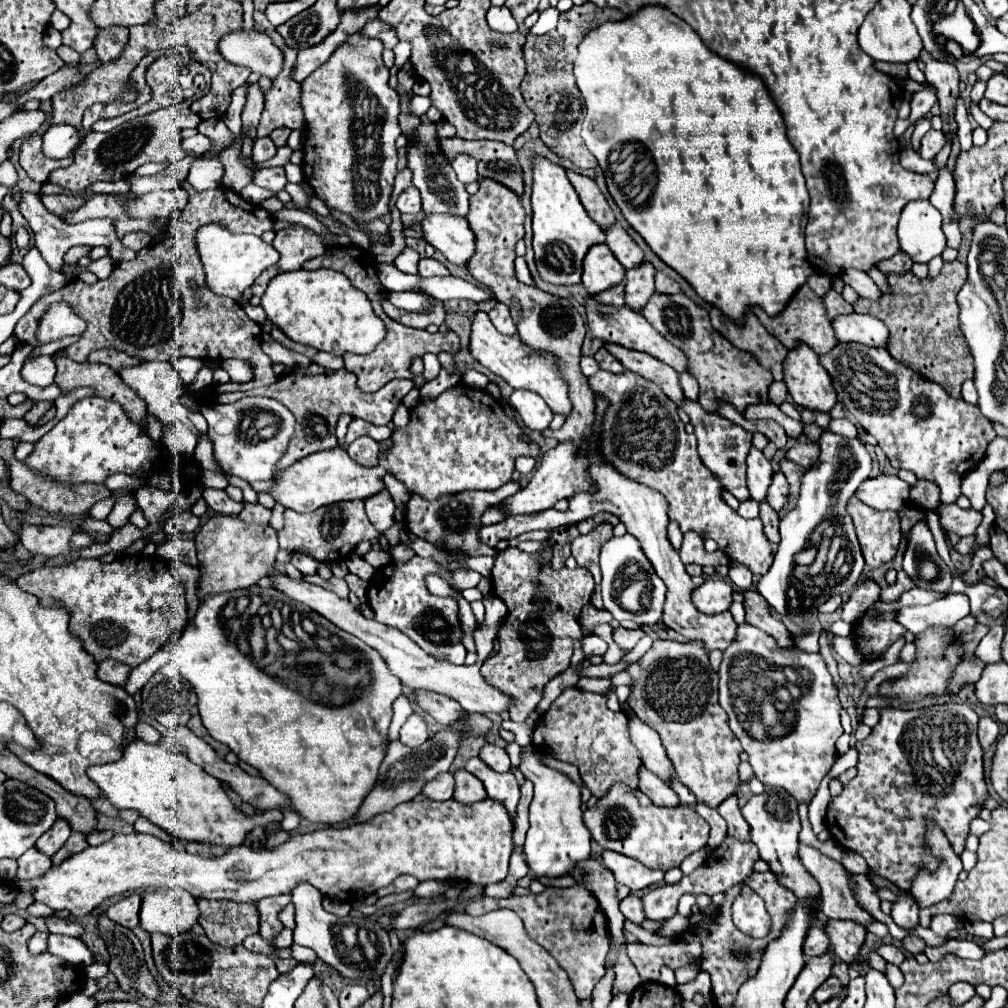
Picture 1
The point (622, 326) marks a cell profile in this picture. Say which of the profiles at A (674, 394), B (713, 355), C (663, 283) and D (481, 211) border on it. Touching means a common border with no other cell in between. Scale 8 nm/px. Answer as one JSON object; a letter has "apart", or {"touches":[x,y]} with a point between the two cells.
{"A":{"touches":[646,352]},"B":{"touches":[665,338]},"C":"apart","D":{"touches":[585,322]}}

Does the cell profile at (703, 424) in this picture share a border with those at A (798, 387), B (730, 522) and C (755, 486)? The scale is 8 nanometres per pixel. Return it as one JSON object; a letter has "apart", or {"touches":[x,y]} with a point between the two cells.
{"A":"apart","B":{"touches":[710,469]},"C":{"touches":[746,472]}}

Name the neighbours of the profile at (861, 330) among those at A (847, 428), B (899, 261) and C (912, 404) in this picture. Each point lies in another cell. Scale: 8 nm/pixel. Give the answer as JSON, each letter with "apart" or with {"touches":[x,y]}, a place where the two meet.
{"A":"apart","B":"apart","C":{"touches":[862,343]}}

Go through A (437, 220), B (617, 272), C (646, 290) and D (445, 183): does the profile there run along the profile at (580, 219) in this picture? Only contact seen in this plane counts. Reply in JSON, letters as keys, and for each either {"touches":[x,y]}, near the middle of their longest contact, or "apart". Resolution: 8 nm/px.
{"A":"apart","B":{"touches":[584,257]},"C":"apart","D":"apart"}

